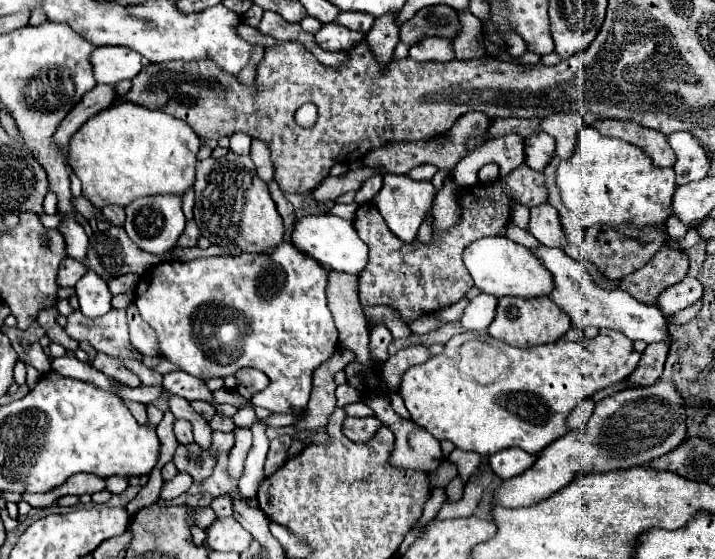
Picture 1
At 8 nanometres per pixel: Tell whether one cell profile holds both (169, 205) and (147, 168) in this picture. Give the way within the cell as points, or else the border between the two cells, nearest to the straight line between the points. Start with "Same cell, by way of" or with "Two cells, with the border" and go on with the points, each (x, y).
Two cells, with the border (125, 209), (130, 204), (133, 204), (134, 200), (142, 199), (146, 196), (164, 195), (182, 197)

